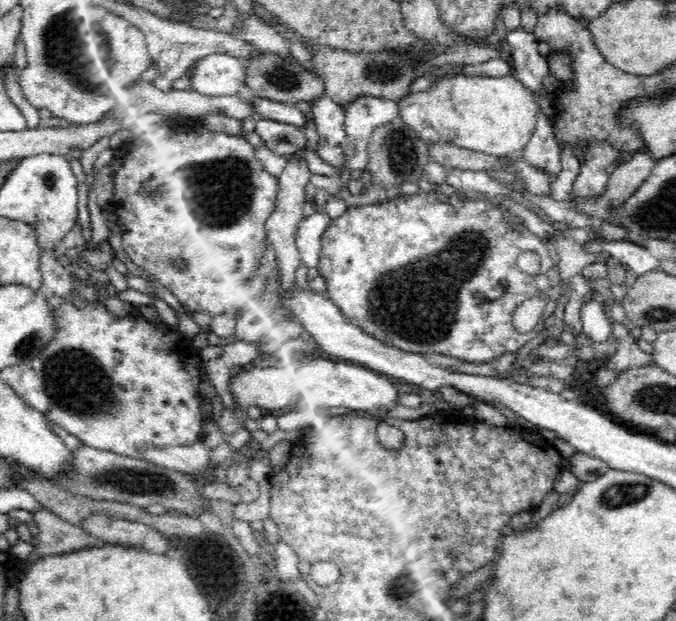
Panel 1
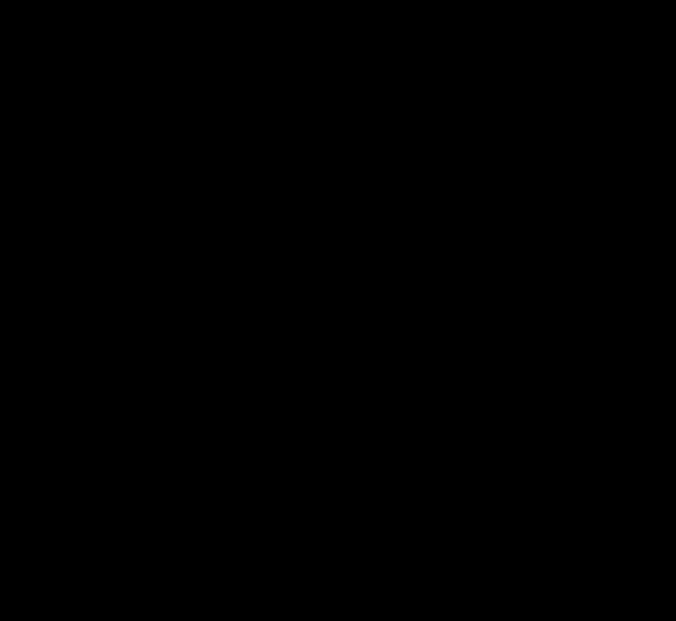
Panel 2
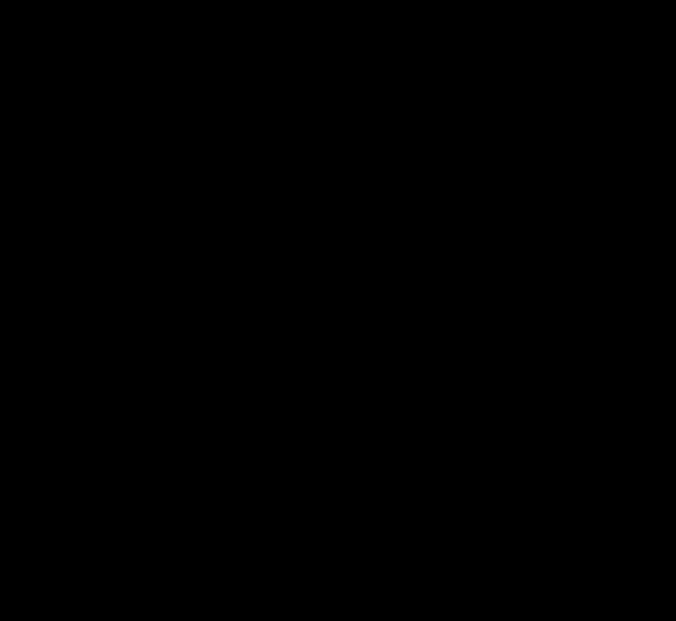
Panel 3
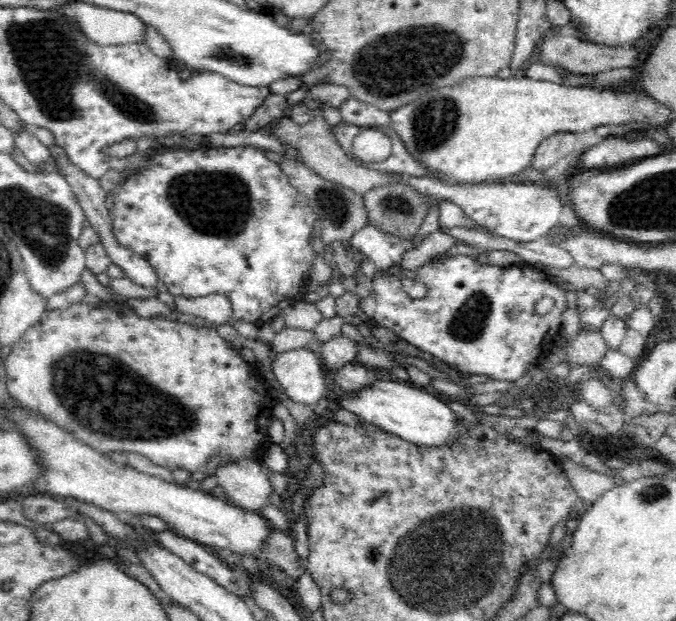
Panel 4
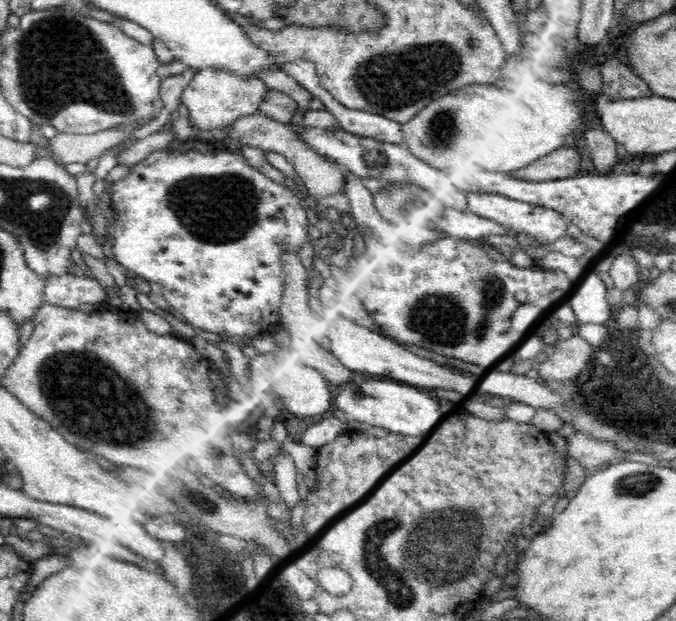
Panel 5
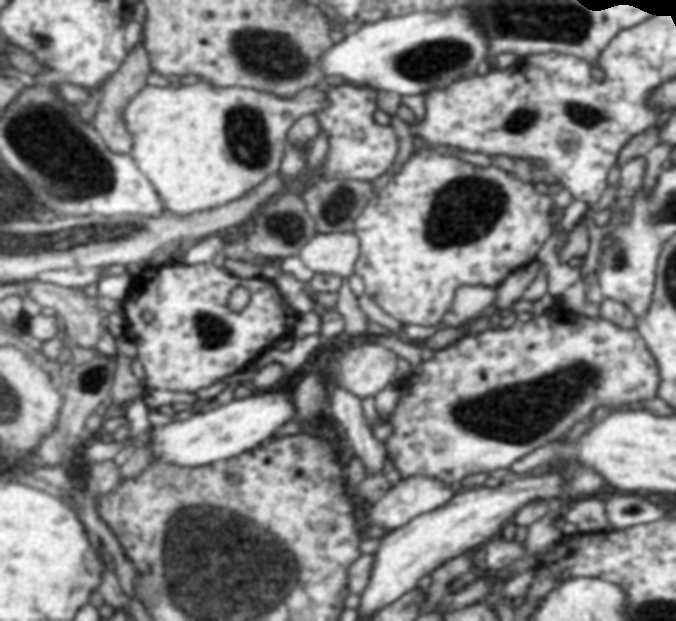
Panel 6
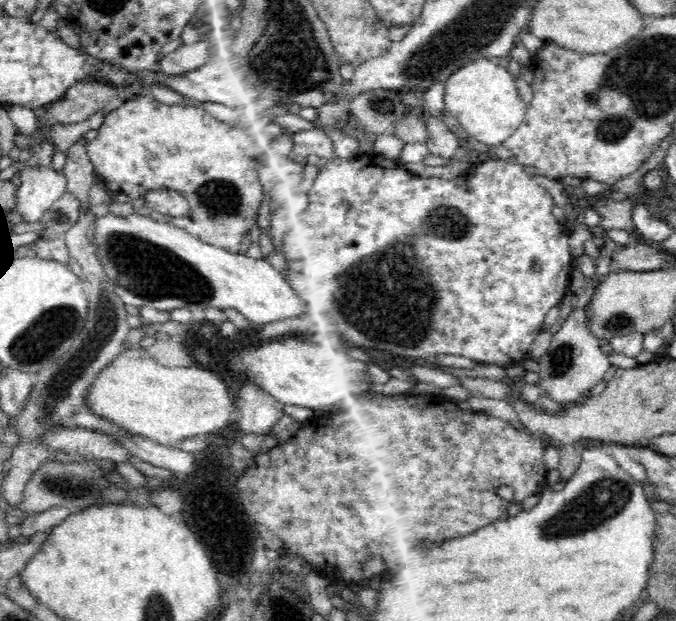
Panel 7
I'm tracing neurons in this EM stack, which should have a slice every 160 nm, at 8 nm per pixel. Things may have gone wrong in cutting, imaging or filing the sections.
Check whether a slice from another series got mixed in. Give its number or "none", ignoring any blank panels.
none

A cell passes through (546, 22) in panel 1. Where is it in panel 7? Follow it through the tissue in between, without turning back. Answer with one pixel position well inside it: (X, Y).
(597, 117)

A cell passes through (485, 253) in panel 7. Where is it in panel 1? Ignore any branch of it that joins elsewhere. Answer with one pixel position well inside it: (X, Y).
(407, 272)

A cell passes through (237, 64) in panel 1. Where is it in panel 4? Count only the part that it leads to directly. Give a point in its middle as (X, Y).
(90, 96)

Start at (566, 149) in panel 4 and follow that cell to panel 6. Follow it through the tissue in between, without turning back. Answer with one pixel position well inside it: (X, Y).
(130, 78)

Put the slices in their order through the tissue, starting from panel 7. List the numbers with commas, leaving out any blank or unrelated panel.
7, 1, 5, 4, 6

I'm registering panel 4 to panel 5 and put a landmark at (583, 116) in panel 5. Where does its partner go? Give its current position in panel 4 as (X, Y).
(570, 111)

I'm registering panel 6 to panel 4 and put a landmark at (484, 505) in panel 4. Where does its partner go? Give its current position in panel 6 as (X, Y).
(191, 505)

